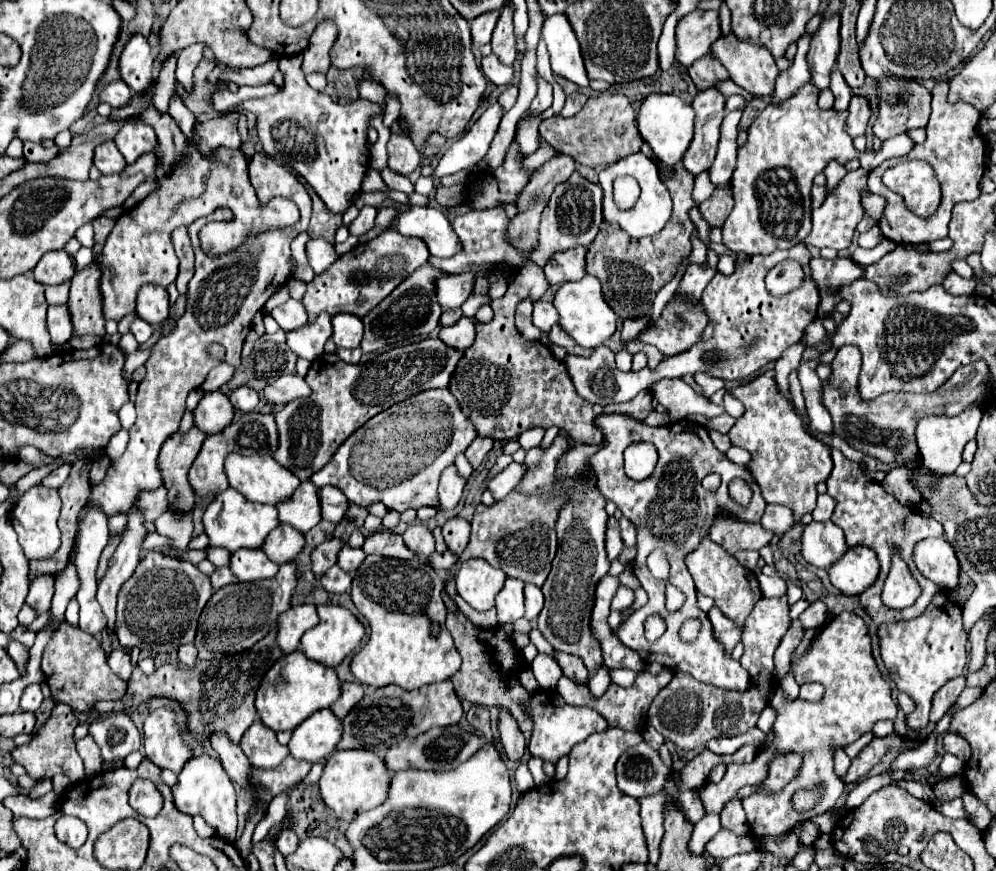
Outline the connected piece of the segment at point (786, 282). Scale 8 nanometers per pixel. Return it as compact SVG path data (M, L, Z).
M786 259L782 263L778 263L776 267L772 267L766 275L766 287L772 295L784 295L784 293L790 293L792 289L800 287L800 281L804 279L802 275L802 267L792 261L792 259Z

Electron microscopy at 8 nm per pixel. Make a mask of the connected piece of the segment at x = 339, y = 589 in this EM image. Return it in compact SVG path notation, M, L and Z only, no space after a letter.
M334 565L334 567L330 567L330 569L326 571L324 577L320 577L320 583L322 583L324 589L330 591L330 593L344 593L344 591L350 589L352 575L346 573L346 571L342 571L338 565Z

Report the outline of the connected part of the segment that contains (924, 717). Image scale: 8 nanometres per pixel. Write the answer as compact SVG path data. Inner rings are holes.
M936 595L926 607L924 615L908 621L882 623L878 629L880 653L890 677L899 692L914 699L916 709L906 715L906 725L920 731L928 725L928 713L932 707L932 695L950 679L960 677L968 663L966 635L962 633L962 611L944 595Z

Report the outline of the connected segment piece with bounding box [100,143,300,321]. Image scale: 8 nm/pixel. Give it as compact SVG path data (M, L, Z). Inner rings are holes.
M196 143L188 145L188 165L180 167L182 169L172 171L170 177L160 175L156 179L158 189L118 217L116 227L104 245L100 255L104 271L100 289L104 293L106 319L120 321L124 315L132 313L136 307L136 295L142 285L154 283L168 287L174 283L178 275L178 257L172 247L172 231L176 227L190 225L196 219L210 215L216 207L230 207L238 219L208 223L198 233L202 251L210 257L222 257L236 251L248 237L270 229L292 227L300 219L300 211L294 201L286 197L274 197L268 203L260 203L248 179L248 169L224 169L218 161L200 157Z

